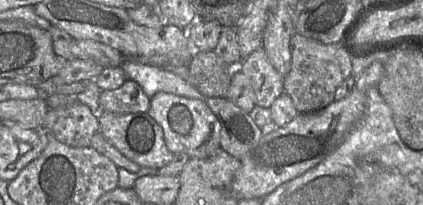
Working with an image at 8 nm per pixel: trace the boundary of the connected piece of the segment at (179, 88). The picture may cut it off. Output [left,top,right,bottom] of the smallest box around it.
[121,59,206,99]

